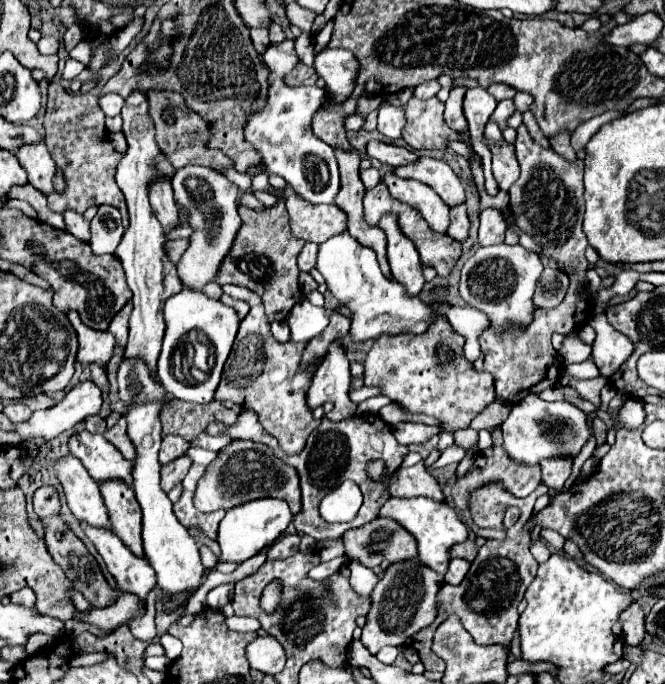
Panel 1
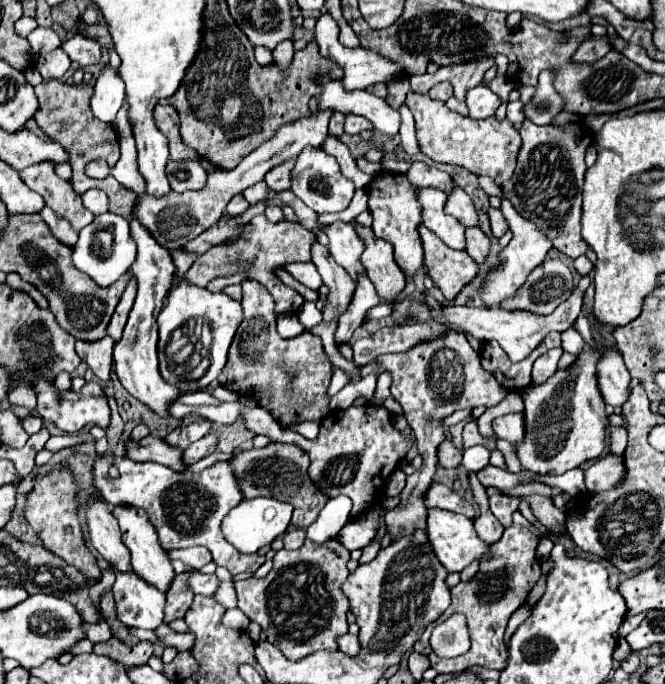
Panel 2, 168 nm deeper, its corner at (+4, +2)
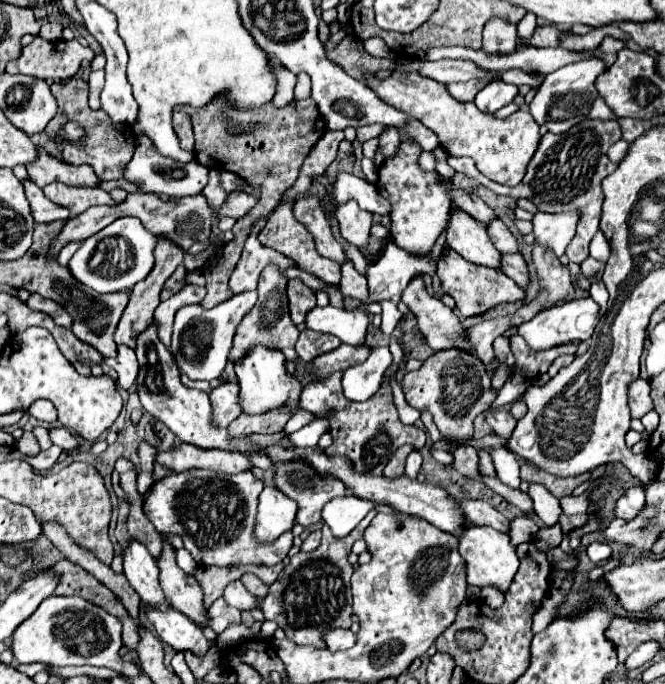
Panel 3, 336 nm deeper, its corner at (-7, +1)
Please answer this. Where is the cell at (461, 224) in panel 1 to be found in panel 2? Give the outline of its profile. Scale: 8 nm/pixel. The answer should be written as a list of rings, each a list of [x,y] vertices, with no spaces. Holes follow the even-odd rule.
[[[472,226],[472,228],[466,228],[466,252],[476,260],[476,262],[482,262],[484,256],[488,254],[488,248],[490,248],[490,240],[488,236],[482,234],[482,230],[478,226]]]

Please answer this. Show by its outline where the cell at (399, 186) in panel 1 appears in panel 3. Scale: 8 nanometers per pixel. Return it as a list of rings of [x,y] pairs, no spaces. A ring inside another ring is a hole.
[[[455,211],[447,231],[447,245],[473,265],[501,269],[501,253],[493,247],[487,229],[465,211]]]

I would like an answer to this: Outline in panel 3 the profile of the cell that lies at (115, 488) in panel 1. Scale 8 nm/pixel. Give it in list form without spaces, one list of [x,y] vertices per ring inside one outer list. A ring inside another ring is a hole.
[[[165,543],[163,555],[157,561],[157,565],[161,571],[161,587],[167,599],[171,601],[171,607],[187,615],[197,625],[207,627],[209,619],[207,619],[207,609],[203,607],[203,589],[199,587],[193,575],[187,575],[177,567],[175,549],[169,543]]]

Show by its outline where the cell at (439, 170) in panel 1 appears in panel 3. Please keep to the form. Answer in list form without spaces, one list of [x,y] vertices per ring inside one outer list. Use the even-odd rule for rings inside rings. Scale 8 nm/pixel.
[[[495,219],[495,223],[491,223],[491,227],[487,227],[487,233],[491,235],[491,241],[495,243],[495,247],[501,253],[519,253],[519,243],[511,235],[511,231],[505,227],[503,221]]]

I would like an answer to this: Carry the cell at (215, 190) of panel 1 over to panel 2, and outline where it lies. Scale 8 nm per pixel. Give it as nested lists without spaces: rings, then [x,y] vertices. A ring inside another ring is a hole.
[[[170,160],[166,166],[166,174],[170,180],[170,188],[174,192],[186,192],[186,190],[202,190],[206,184],[206,170],[200,166],[200,162],[174,162]]]

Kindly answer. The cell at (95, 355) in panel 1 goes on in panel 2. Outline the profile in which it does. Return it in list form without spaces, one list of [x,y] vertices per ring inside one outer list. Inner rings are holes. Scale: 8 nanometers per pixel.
[[[104,336],[102,340],[96,340],[96,342],[76,340],[76,352],[78,352],[78,356],[90,366],[90,370],[100,380],[110,380],[112,350],[114,350],[114,340],[110,336]]]

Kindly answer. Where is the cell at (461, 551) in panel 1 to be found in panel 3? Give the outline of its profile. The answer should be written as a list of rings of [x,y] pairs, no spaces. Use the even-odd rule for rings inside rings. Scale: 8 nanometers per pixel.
[[[517,515],[513,521],[511,521],[511,541],[513,545],[519,545],[523,541],[529,541],[529,539],[535,539],[539,527],[537,523],[529,517],[529,515]]]

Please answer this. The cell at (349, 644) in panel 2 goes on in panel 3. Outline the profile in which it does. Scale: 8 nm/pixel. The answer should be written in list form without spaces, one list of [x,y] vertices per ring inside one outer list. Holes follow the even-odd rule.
[[[331,629],[323,635],[323,641],[329,651],[341,651],[355,645],[355,633],[349,629]]]

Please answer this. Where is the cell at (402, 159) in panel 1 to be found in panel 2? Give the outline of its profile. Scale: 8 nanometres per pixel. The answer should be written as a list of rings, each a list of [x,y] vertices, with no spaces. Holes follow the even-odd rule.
[[[412,162],[410,170],[406,172],[406,178],[410,180],[412,186],[432,186],[432,188],[440,188],[444,192],[448,192],[450,186],[450,176],[444,170],[438,170],[434,166],[428,166],[426,162]]]

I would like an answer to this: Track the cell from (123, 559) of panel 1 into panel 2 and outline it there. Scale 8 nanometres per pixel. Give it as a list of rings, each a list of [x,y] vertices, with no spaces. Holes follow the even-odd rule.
[[[114,566],[112,570],[116,574],[112,594],[116,600],[118,620],[134,628],[158,628],[164,618],[164,592],[156,590],[156,586],[148,584],[134,570],[120,572]]]

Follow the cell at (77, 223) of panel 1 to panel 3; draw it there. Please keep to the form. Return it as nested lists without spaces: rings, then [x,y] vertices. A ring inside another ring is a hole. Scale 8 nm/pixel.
[[[51,183],[43,189],[43,193],[57,205],[71,209],[73,215],[87,211],[93,205],[115,205],[113,197],[103,189],[75,189],[63,183]]]

